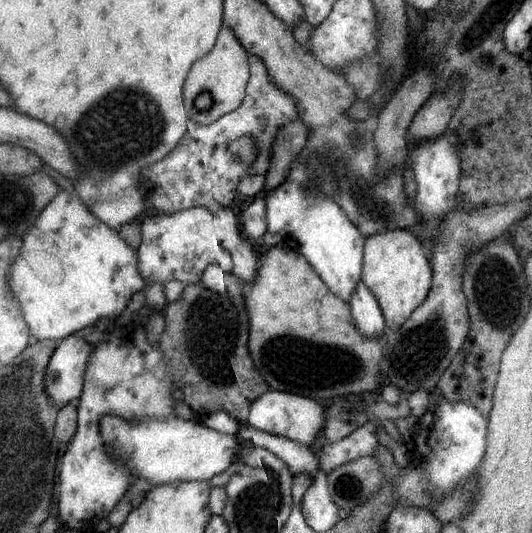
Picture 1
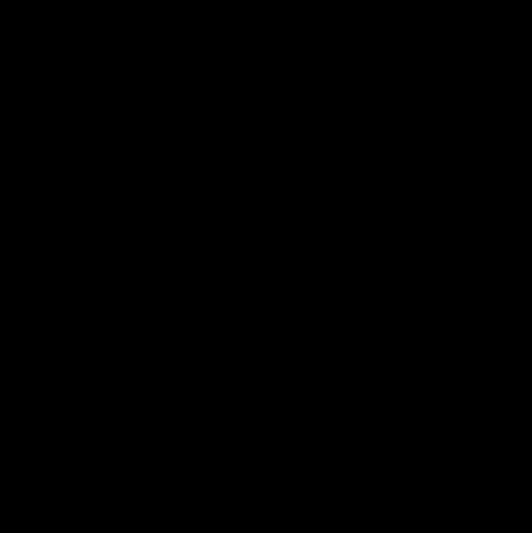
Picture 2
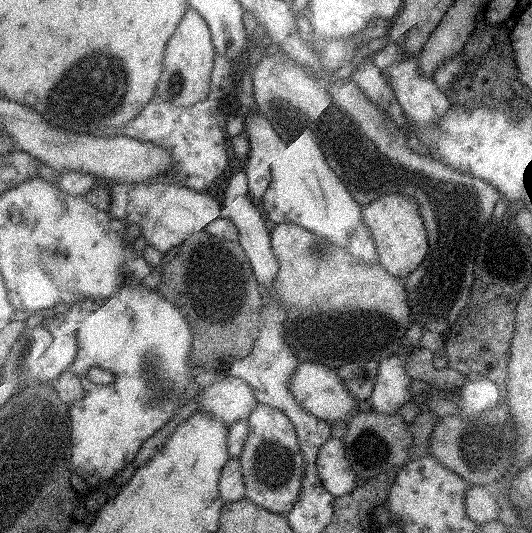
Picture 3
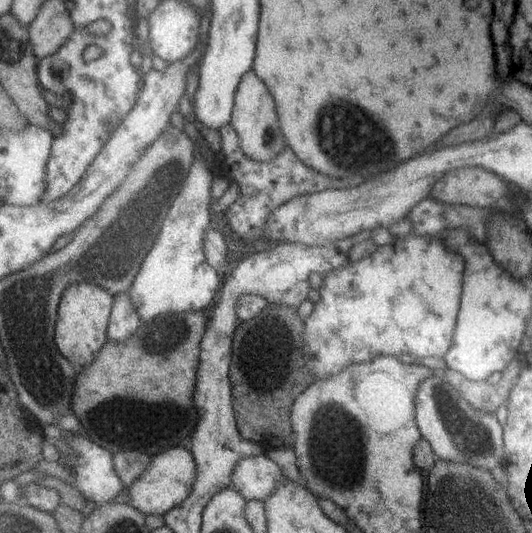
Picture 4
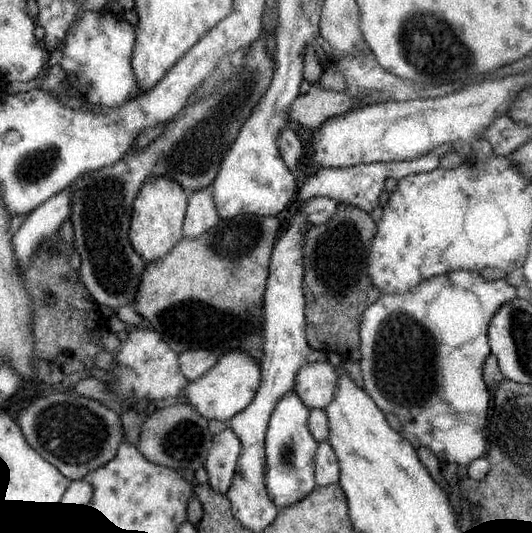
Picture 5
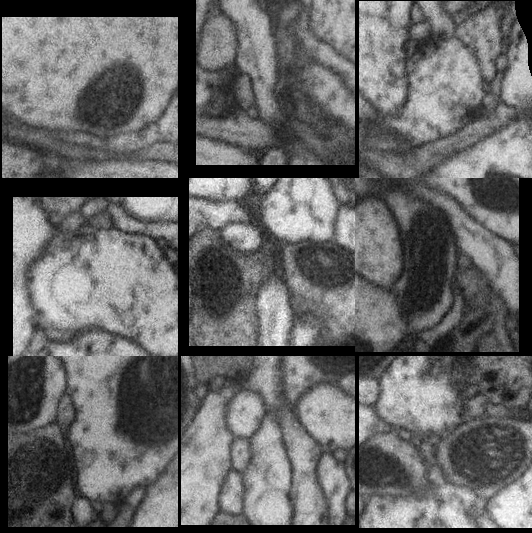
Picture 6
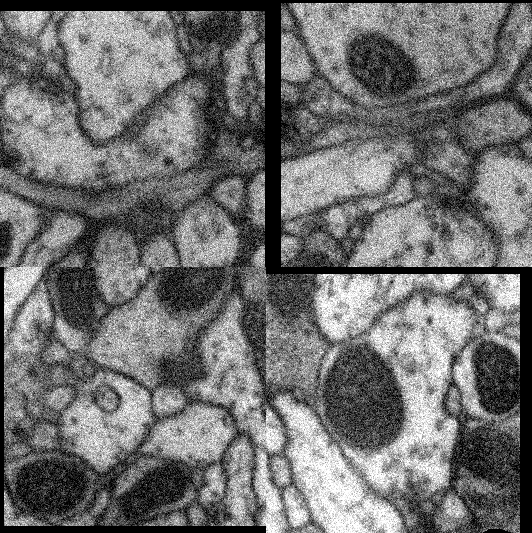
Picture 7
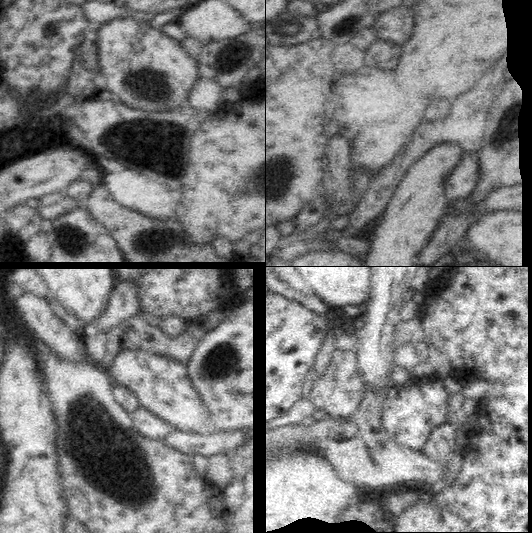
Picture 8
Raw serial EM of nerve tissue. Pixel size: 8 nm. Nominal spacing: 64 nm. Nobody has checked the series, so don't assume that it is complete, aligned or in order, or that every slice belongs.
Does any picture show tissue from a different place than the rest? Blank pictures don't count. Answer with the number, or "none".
8

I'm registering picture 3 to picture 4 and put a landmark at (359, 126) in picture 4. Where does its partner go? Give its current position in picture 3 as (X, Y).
(86, 73)

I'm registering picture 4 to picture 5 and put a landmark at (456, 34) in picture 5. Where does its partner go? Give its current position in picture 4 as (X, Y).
(371, 119)

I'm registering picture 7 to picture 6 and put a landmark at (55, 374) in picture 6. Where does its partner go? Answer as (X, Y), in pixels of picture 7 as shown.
(460, 365)

